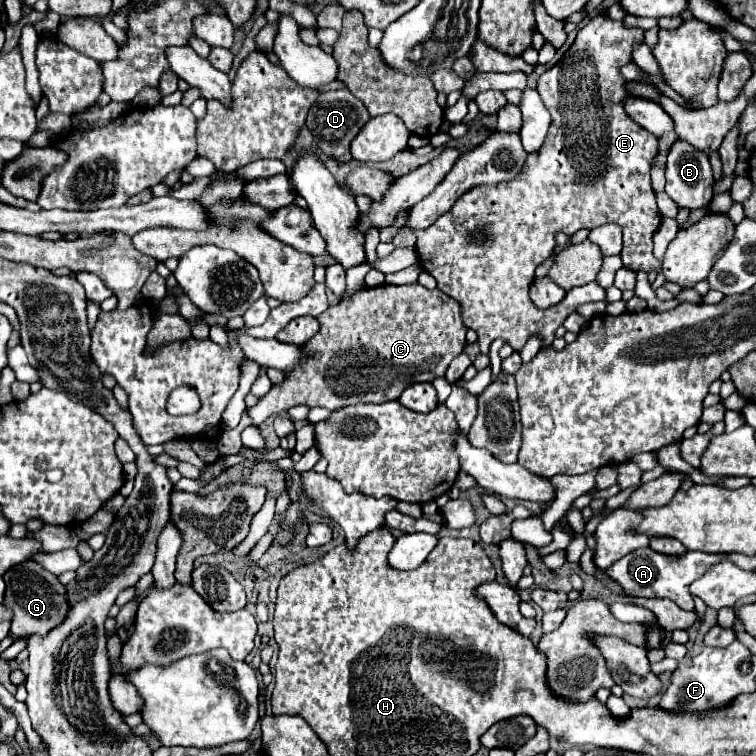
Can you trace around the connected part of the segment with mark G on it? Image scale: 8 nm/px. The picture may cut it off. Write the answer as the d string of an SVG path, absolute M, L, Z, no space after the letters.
M24 561L16 567L12 567L8 573L4 573L6 581L6 597L4 605L8 605L14 611L12 629L10 633L16 637L24 635L36 635L36 633L48 633L48 629L60 625L68 613L66 603L66 587L58 583L58 577L40 567L34 561Z

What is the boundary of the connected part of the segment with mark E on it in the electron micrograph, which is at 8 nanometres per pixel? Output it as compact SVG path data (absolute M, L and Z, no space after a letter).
M604 13L588 21L588 25L578 31L574 45L568 49L562 63L556 63L538 79L538 93L552 113L552 125L540 153L528 155L524 173L516 181L470 189L434 225L416 233L416 251L422 269L436 279L440 291L460 303L462 323L478 333L482 355L490 355L490 343L494 339L504 339L512 349L520 351L530 335L542 335L544 345L548 347L552 345L554 331L578 305L605 301L605 290L594 281L572 288L552 309L540 311L532 305L528 289L534 281L534 269L540 265L540 259L550 257L556 245L556 231L574 235L578 229L618 223L624 233L624 249L620 253L624 267L634 273L660 273L662 263L652 255L652 235L660 227L662 215L650 185L650 165L658 151L658 139L634 123L622 105L628 93L626 79L620 75L620 65L632 61L632 47L644 41L642 33L642 29L626 29L622 21L612 21Z

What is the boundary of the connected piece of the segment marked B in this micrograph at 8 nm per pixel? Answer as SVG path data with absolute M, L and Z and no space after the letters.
M678 139L668 153L666 167L666 193L670 199L688 211L702 209L712 201L712 185L714 177L708 157Z

